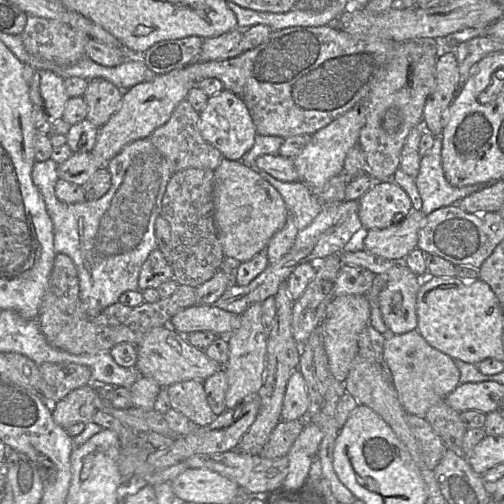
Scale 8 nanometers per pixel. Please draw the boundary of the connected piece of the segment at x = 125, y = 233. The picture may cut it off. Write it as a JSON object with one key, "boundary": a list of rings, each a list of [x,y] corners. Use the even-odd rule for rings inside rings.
{"boundary":[[[149,137],[138,139],[126,145],[107,164],[111,175],[110,189],[97,200],[67,204],[55,195],[58,180],[58,164],[51,158],[43,162],[35,161],[32,181],[40,190],[47,212],[54,228],[54,249],[56,254],[68,255],[74,262],[80,288],[80,299],[90,317],[98,316],[109,305],[119,302],[119,297],[127,291],[137,291],[141,267],[149,254],[158,248],[155,234],[156,218],[161,214],[162,199],[173,172],[165,158],[154,147]]]}

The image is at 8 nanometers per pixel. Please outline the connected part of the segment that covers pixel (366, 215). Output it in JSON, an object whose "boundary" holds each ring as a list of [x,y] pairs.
{"boundary":[[[392,179],[375,182],[359,199],[363,232],[387,228],[402,221],[412,210],[408,194]]]}

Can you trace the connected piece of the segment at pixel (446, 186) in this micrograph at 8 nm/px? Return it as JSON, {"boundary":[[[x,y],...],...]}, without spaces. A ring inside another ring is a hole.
{"boundary":[[[442,133],[434,137],[432,148],[421,157],[419,172],[415,178],[422,200],[421,211],[425,215],[441,207],[458,204],[465,196],[488,185],[474,184],[464,187],[451,185],[444,175],[441,154]]]}

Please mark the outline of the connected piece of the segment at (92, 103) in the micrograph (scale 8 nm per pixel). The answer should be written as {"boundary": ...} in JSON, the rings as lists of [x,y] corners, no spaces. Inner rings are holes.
{"boundary":[[[94,78],[88,81],[83,95],[88,112],[86,119],[101,128],[118,110],[123,90],[103,78]]]}

